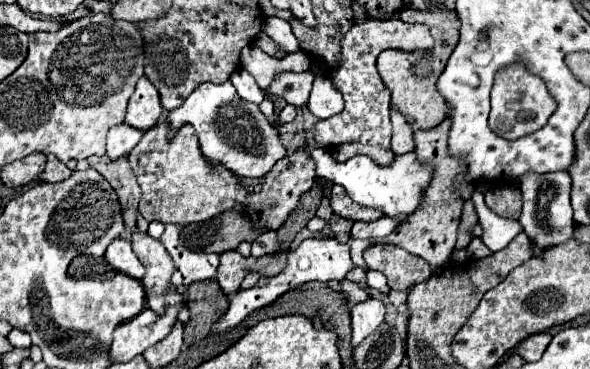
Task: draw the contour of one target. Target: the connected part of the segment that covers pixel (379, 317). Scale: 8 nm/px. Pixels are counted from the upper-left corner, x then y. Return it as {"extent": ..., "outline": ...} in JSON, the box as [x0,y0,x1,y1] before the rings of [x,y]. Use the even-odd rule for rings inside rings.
{"extent":[352,297,386,347],"outline":[[[370,297],[364,303],[352,307],[352,347],[358,347],[382,321],[386,315],[386,307],[380,299]]]}

